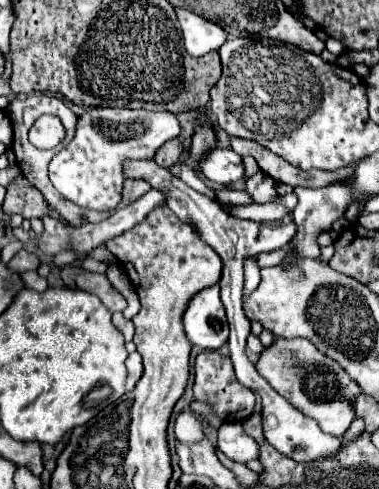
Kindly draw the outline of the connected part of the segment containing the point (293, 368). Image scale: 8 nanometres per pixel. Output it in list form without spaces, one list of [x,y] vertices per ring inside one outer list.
[[[274,338],[272,346],[260,352],[256,362],[258,372],[284,394],[298,410],[312,416],[320,428],[332,436],[342,436],[356,418],[352,402],[362,392],[360,386],[346,374],[346,370],[326,354],[322,354],[306,338]]]

